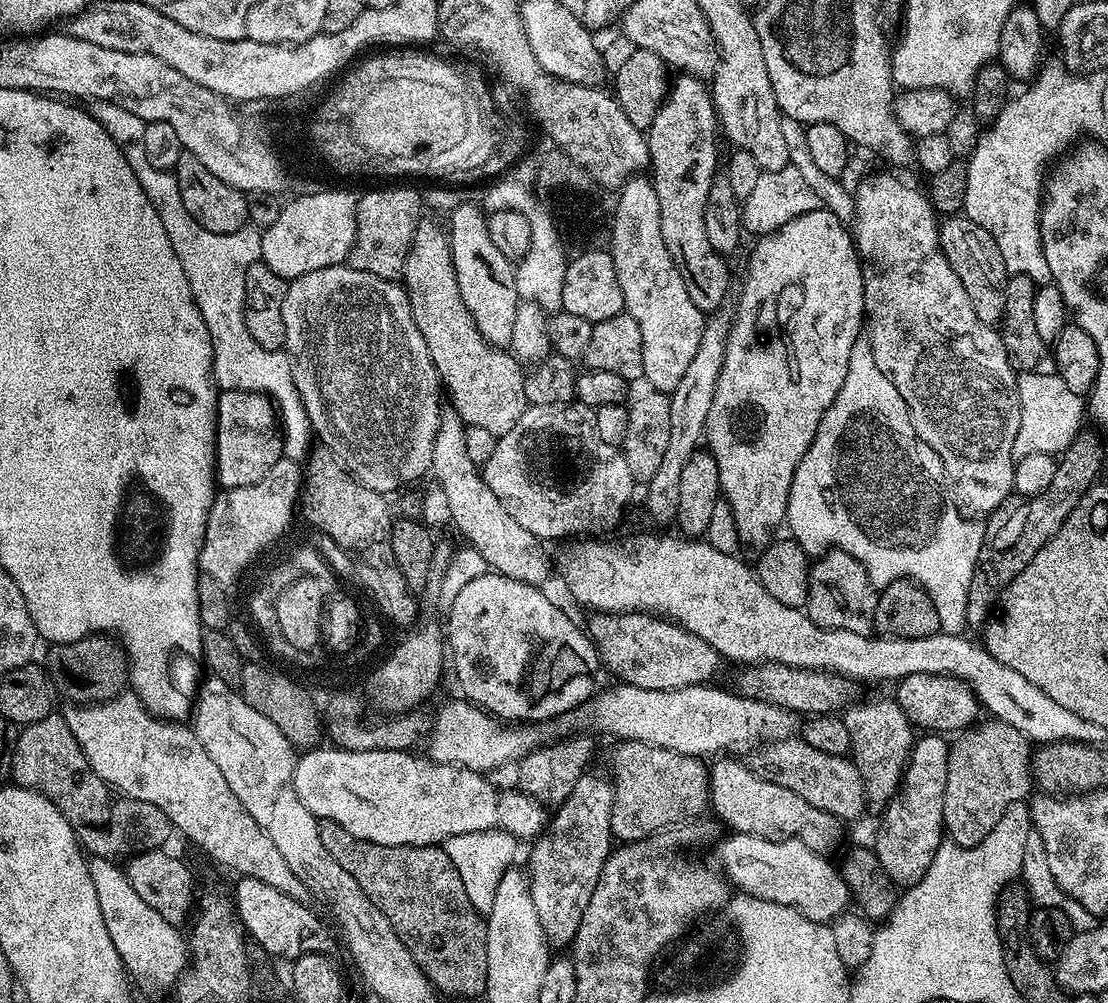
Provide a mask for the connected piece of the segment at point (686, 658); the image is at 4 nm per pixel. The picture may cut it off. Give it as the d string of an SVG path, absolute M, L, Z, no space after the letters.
M596 612L593 620L586 624L586 631L593 644L596 645L596 654L605 669L609 668L617 677L617 681L642 686L642 690L678 690L694 686L695 684L708 684L716 676L716 671L722 665L722 658L698 634L673 624L659 616L638 612Z

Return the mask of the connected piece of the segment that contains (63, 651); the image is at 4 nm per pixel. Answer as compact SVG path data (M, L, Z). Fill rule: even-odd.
M93 634L84 636L81 640L69 640L67 644L54 644L47 649L48 664L51 679L57 693L69 696L69 701L76 704L101 704L104 700L112 700L120 696L129 687L128 679L128 655L124 653L124 647L120 641L107 634Z

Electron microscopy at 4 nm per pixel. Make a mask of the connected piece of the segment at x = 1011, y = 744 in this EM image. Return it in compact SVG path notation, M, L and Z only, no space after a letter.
M995 718L985 721L961 731L948 749L946 798L942 802L944 831L947 839L963 848L980 844L998 826L998 818L1012 804L1027 801L1034 788L1034 752L1028 749L1030 742L1006 722Z

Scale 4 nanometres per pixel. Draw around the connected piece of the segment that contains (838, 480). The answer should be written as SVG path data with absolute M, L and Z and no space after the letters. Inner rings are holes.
M861 338L854 342L854 350L850 350L850 366L846 370L846 382L842 382L842 390L838 390L838 396L834 398L834 402L830 402L830 408L826 410L826 414L822 414L822 422L814 434L814 442L810 442L810 450L806 450L802 462L798 462L798 470L794 470L794 482L790 486L790 498L788 499L786 528L792 531L789 532L791 539L802 545L804 551L809 554L820 554L825 550L840 548L846 554L853 556L864 567L873 588L877 590L890 586L890 582L895 580L914 580L917 584L921 584L930 594L934 602L934 610L938 610L940 631L951 636L962 636L965 635L968 628L966 597L970 594L970 578L974 578L974 566L982 550L984 524L972 518L965 518L961 509L951 499L944 500L944 492L946 496L945 480L944 467L938 454L934 454L934 450L930 450L930 446L926 446L926 442L918 438L906 402L902 402L898 390L894 390L894 382L890 382L890 378L886 378L886 374L878 370L878 362L874 362L874 350L868 339Z

